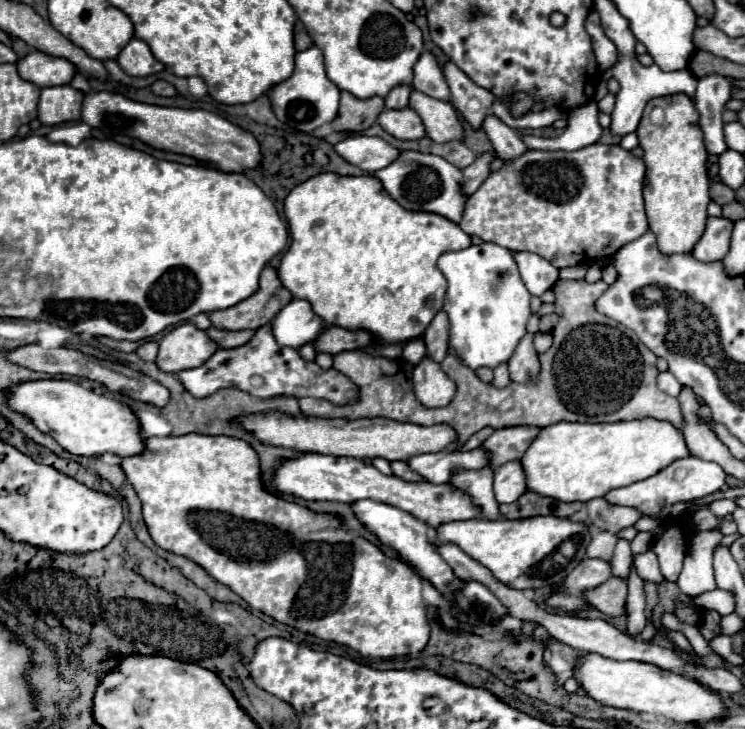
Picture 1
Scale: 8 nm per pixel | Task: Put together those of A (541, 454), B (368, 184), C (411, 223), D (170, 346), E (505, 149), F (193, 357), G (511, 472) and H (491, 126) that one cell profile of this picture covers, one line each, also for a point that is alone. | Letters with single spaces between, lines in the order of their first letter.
A
B C
D F
E H
G

